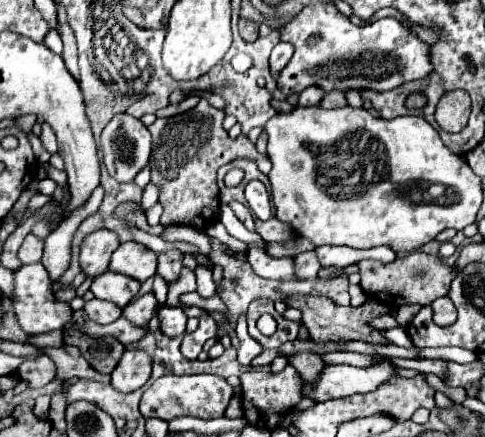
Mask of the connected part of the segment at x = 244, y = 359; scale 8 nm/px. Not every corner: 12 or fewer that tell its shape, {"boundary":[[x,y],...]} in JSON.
{"boundary":[[246,315],[238,317],[238,361],[248,365],[260,351],[260,343],[246,331]]}

